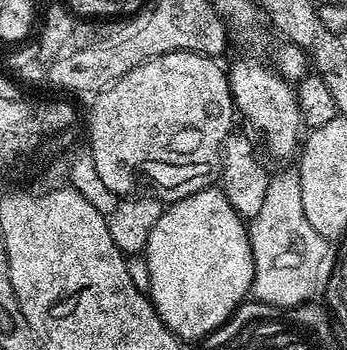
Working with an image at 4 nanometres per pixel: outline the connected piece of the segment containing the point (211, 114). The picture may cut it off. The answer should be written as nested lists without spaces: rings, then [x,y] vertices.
[[[195,51],[167,52],[165,55],[155,56],[153,59],[139,64],[138,67],[132,68],[121,79],[115,80],[92,99],[94,102],[93,107],[89,110],[89,142],[87,142],[87,148],[95,160],[95,169],[99,171],[99,177],[103,179],[103,184],[107,184],[107,188],[111,188],[111,192],[115,192],[118,196],[126,193],[125,166],[135,177],[150,182],[157,189],[154,190],[156,197],[166,203],[177,202],[179,199],[191,196],[200,190],[208,190],[220,179],[221,149],[225,146],[227,136],[234,129],[235,107],[229,91],[229,76],[226,67],[220,66],[219,63],[221,62],[216,57],[196,54]]]

